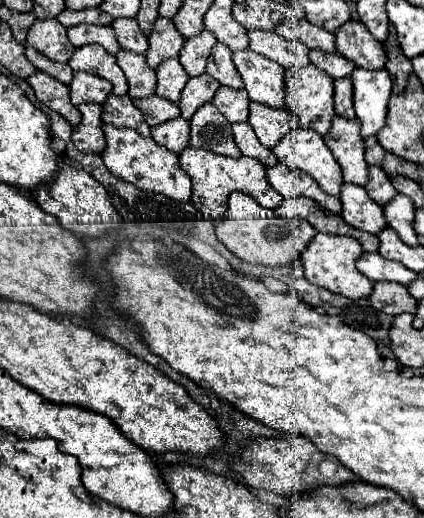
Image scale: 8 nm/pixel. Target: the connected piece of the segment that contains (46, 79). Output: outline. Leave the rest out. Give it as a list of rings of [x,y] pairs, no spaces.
[[[36,72],[28,78],[28,84],[34,88],[36,98],[40,102],[44,102],[48,108],[52,108],[54,112],[58,112],[60,116],[64,116],[72,128],[76,128],[82,120],[82,114],[70,104],[70,94],[68,94],[68,86],[54,80],[48,74]]]

